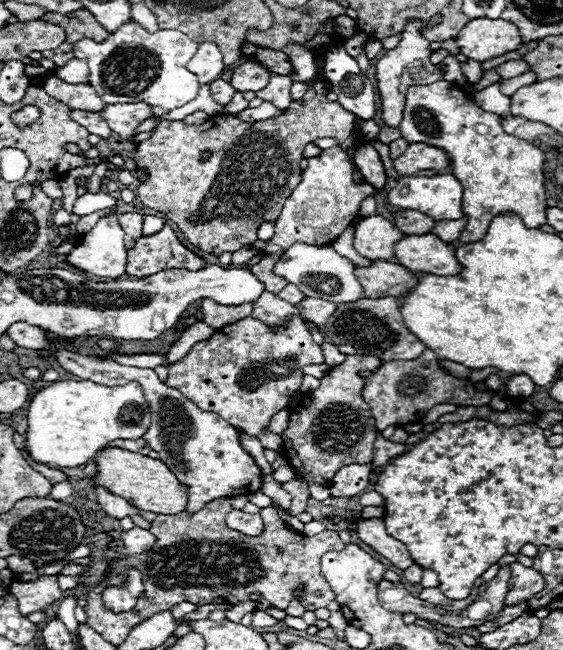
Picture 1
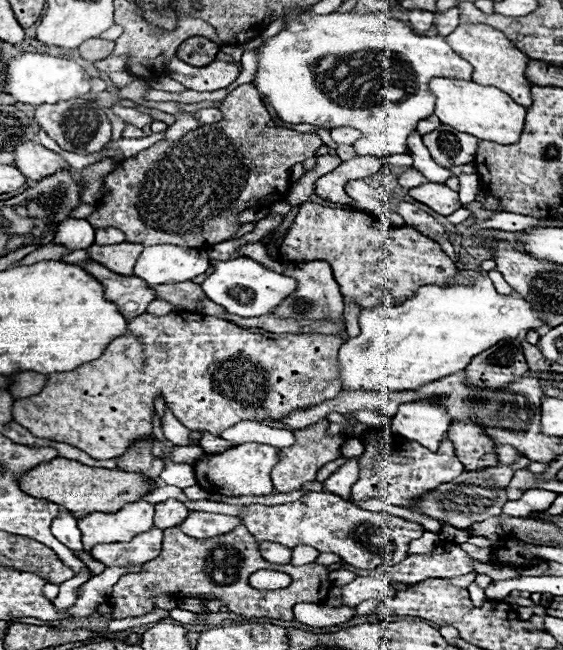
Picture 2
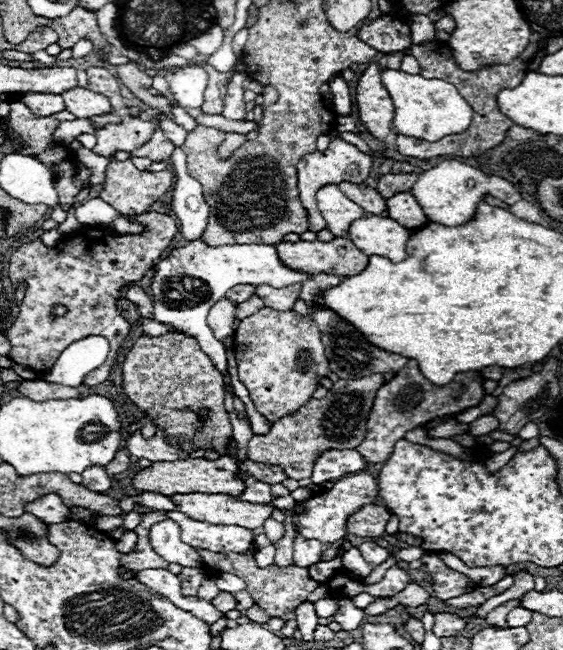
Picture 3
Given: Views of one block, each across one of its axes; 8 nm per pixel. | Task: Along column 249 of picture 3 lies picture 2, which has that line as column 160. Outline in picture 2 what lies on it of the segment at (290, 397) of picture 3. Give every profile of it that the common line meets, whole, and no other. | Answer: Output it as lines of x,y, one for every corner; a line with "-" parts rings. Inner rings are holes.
186,310
166,316
152,316
144,312
128,320
128,328
130,334
116,338
98,360
82,364
72,372
52,374
40,394
18,398
14,420
28,428
36,438
76,446
94,460
112,460
120,456
130,442
152,434
150,416
156,394
162,394
174,416
186,428
218,436
222,430
242,420
278,422
294,410
306,410
332,400
342,390
342,386
338,386
338,370
334,370
334,354
338,354
338,346
344,342
340,336
254,332
220,318

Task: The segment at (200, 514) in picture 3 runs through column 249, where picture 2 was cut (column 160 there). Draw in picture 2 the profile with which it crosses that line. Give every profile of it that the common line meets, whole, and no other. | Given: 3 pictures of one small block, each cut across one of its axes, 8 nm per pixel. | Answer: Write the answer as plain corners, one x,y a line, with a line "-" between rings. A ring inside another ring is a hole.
168,498
168,500
154,506
154,526
162,528
162,530
178,526
188,516
188,512
190,510
182,502

